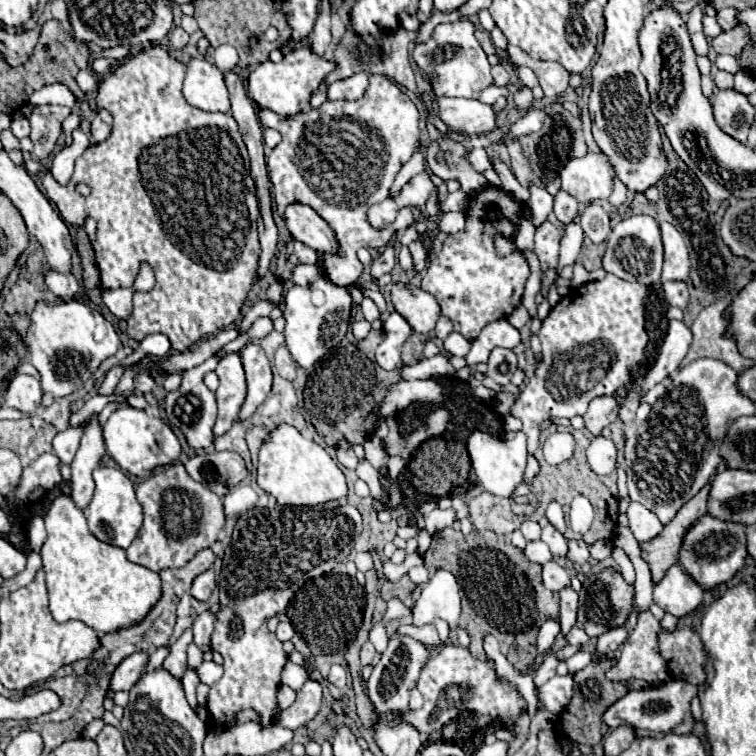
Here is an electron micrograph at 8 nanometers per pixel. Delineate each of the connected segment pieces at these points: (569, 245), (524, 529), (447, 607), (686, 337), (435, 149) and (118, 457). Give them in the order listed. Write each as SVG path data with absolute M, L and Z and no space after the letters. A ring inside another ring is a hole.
M571 221L565 225L565 233L561 237L561 249L559 249L559 263L557 263L557 273L561 273L561 269L565 265L573 265L579 251L583 245L583 229L579 227L579 223Z
M527 519L527 521L521 523L521 533L523 533L523 537L525 537L527 541L533 541L533 539L539 539L539 537L541 537L541 527L539 527L537 521Z
M437 571L425 585L413 605L413 623L427 625L433 619L445 619L449 627L457 629L457 619L461 613L459 583L449 571Z
M675 319L669 321L667 337L663 341L663 347L661 347L657 359L655 359L655 365L643 377L641 393L649 391L657 383L661 383L665 377L669 377L669 373L679 369L683 357L689 351L691 341L693 341L693 333L691 333L691 329L683 321L675 321Z
M443 135L427 147L427 165L443 181L459 181L463 191L473 197L473 193L477 193L477 189L485 189L489 181L485 179L485 175L473 169L467 153L469 151L461 141L451 141Z
M121 407L111 413L107 423L103 425L103 437L109 457L127 473L135 477L149 477L155 467L171 465L181 455L181 443L175 431L159 417L149 415L143 409Z

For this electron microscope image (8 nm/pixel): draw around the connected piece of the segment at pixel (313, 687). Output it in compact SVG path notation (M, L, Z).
M311 679L297 693L297 699L293 701L293 705L281 713L277 725L289 727L289 729L303 727L305 723L309 723L319 713L321 699L323 699L323 687L317 681Z

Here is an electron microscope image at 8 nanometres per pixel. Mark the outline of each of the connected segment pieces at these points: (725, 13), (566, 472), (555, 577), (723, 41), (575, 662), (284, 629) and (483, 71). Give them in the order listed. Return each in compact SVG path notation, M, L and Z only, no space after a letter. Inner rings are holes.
M721 9L721 11L717 11L717 21L719 21L723 31L729 31L729 29L733 29L733 25L739 25L737 17L739 17L737 9Z
M567 429L571 435L575 435L577 439L577 449L573 451L573 457L561 465L549 465L547 461L539 461L541 463L541 475L537 479L541 479L541 501L549 501L555 499L557 503L561 503L561 507L565 509L565 517L569 521L569 503L575 495L585 495L593 509L595 509L595 521L591 525L591 531L587 533L587 537L591 535L591 541L587 539L587 543L595 543L595 541L609 541L615 533L617 527L617 513L619 513L619 497L617 497L617 475L597 475L589 463L587 463L587 455L585 455L585 447L589 447L589 443L595 439L595 435L589 435L587 429ZM547 493L547 499L543 499Z
M551 559L543 565L543 585L551 591L559 591L569 585L569 573L557 561Z
M739 27L739 29L733 29L725 35L719 35L713 39L713 47L717 53L729 53L733 57L739 57L743 47L751 41L751 35L749 35L749 29L747 27Z
M579 651L579 653L575 653L575 655L567 661L569 673L575 673L575 671L583 669L591 659L593 659L593 655L591 655L591 653L587 653L587 651Z
M281 615L281 623L279 623L275 635L277 635L279 641L289 641L289 639L295 635L295 631L293 631L293 627L291 627L291 621L289 621L285 615Z
M461 17L453 23L437 25L429 43L417 45L413 59L415 59L417 67L425 73L425 79L431 83L431 89L437 97L449 95L449 97L479 99L479 93L493 83L491 65L487 61L483 47L475 39L475 25L467 17ZM429 73L435 73L437 79L433 81Z

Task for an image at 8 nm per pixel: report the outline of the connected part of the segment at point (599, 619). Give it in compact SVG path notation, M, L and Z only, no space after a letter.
M605 569L597 577L587 575L583 581L583 591L579 599L579 615L577 615L577 627L583 629L589 637L599 637L601 633L619 627L625 623L629 611L633 607L633 587L627 585L615 569Z

